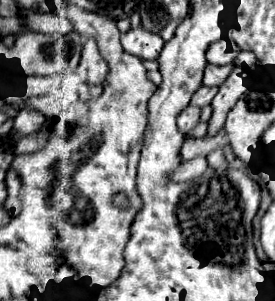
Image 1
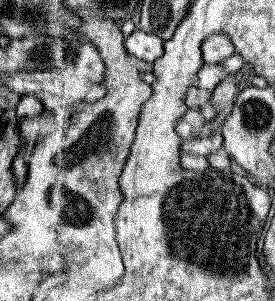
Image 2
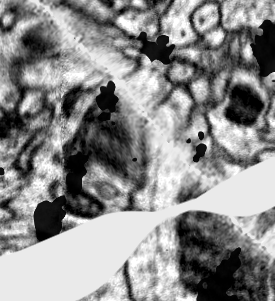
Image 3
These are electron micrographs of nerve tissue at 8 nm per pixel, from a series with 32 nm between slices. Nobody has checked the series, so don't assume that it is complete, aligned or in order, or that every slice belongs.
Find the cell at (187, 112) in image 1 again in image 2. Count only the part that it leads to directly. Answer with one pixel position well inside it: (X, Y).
(194, 121)

